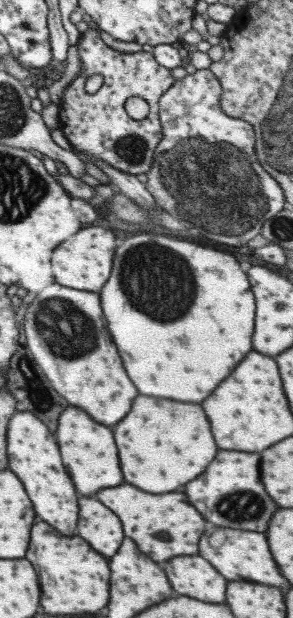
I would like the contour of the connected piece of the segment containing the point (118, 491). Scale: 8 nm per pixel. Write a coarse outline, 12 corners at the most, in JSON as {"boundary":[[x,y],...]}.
{"boundary":[[130,484],[94,496],[160,562],[196,554],[204,520],[184,494]]}

